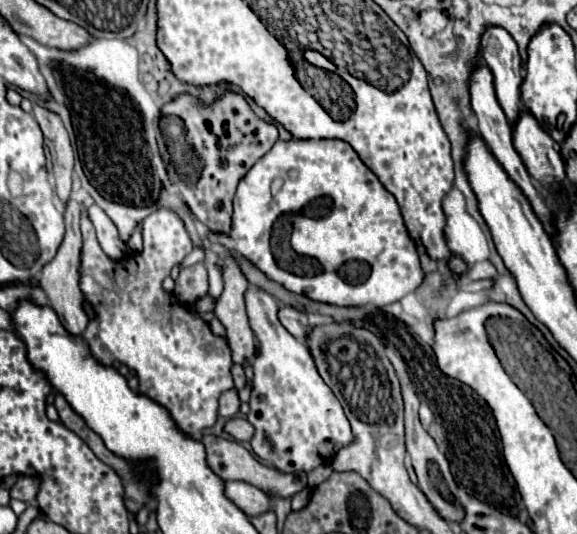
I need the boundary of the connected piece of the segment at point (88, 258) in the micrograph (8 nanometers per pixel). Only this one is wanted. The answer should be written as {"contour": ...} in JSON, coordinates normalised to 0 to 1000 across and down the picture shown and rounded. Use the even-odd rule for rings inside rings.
{"contour":[[[274,388],[248,414],[246,434],[255,434],[255,446],[250,448],[246,474],[218,478],[218,485],[191,485],[177,470],[177,463],[166,451],[163,421],[149,391],[142,395],[139,421],[142,421],[139,545],[163,586],[142,631],[153,639],[159,665],[180,684],[194,684],[198,676],[208,676],[225,691],[232,691],[243,710],[239,732],[284,758],[319,811],[336,818],[347,815],[350,803],[371,796],[378,781],[378,747],[388,732],[406,728],[406,710],[399,695],[402,672],[399,672],[395,639],[378,627],[371,631],[364,609],[340,582],[322,579],[298,549],[284,545],[281,537],[281,526],[284,519],[295,515],[298,500],[312,493],[336,466],[336,455],[315,410],[308,406],[305,395],[291,388]]]}

